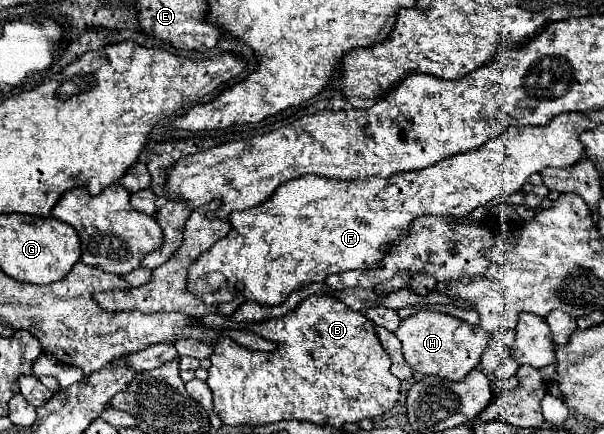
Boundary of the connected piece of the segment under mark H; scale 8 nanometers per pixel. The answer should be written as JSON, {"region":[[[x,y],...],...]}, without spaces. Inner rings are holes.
{"region":[[[418,310],[416,314],[404,318],[394,334],[402,342],[404,360],[416,372],[446,380],[462,380],[470,370],[474,370],[480,364],[490,338],[490,334],[480,326],[472,326],[460,318],[432,310]]]}

